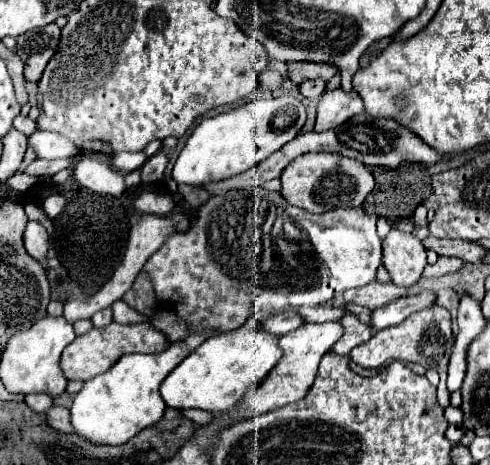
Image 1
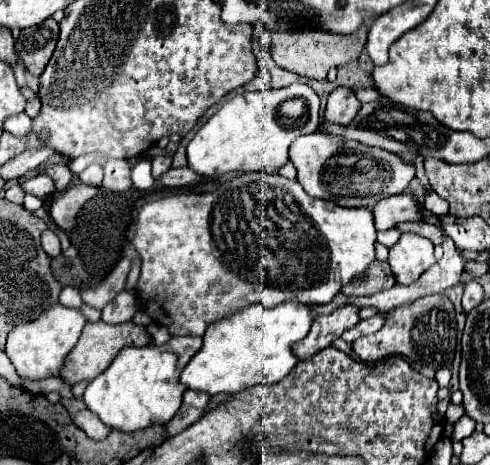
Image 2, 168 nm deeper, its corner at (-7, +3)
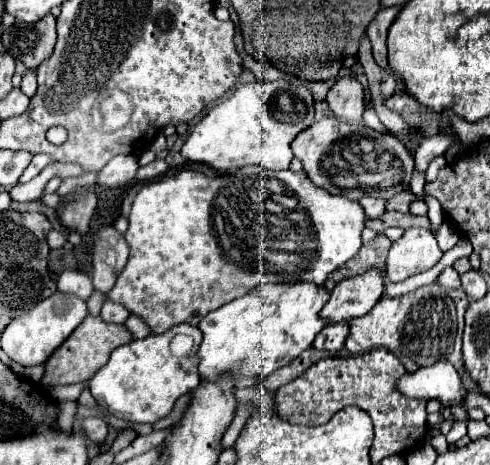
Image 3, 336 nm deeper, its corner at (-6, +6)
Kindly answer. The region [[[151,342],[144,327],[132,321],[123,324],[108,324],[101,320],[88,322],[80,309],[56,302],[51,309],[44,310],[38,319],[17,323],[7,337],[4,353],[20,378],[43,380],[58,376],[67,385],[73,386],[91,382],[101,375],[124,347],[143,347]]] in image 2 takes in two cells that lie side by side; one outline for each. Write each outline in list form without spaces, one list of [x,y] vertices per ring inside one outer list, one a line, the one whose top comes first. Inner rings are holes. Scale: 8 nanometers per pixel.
[[[56,302],[51,309],[44,310],[38,319],[17,323],[7,337],[4,353],[15,366],[20,378],[43,380],[47,377],[57,377],[67,354],[77,344],[87,322],[80,309],[65,307]]]
[[[101,320],[87,322],[79,336],[77,344],[67,354],[67,358],[64,360],[63,368],[58,377],[61,377],[69,386],[80,382],[91,382],[92,379],[101,375],[111,365],[121,349],[132,346],[143,347],[150,345],[151,342],[151,337],[144,327],[132,321],[123,324],[108,324]]]

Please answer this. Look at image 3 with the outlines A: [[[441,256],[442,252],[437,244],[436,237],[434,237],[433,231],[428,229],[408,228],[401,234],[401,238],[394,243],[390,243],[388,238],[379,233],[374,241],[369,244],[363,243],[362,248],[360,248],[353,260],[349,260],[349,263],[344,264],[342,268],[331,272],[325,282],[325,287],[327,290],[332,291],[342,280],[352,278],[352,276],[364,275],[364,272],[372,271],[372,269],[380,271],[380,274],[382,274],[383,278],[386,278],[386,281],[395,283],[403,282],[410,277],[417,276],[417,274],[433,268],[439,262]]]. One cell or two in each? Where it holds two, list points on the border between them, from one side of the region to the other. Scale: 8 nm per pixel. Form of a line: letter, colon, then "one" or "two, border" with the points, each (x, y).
A: two, border (392, 243), (385, 259), (385, 277)

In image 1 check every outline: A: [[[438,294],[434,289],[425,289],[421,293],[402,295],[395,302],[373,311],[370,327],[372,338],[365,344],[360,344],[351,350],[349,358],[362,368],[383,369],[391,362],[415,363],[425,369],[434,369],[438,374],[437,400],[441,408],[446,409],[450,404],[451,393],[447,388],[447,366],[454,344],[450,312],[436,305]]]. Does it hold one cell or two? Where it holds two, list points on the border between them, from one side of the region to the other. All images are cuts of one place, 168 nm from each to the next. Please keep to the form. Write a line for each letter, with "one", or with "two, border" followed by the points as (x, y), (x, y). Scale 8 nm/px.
A: two, border (435, 305), (411, 313), (400, 323), (373, 331)

